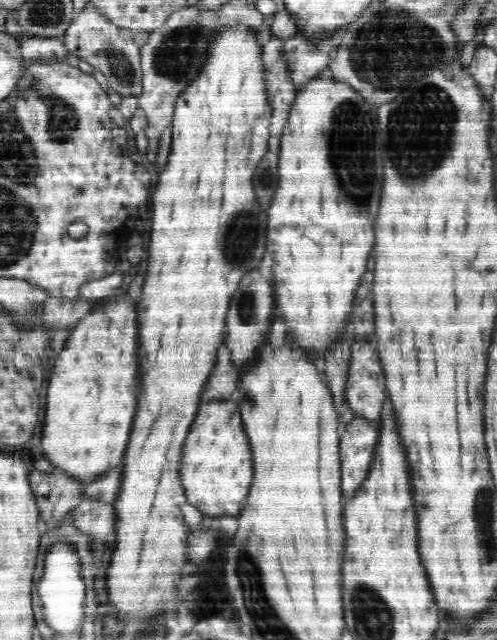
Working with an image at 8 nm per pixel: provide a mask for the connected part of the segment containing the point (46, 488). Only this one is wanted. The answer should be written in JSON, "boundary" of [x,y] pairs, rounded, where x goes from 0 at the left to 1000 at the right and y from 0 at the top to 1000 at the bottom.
{"boundary":[[[62,731],[58,758],[78,791],[85,827],[121,822],[125,811],[169,778],[163,753],[123,733],[93,739]]]}

